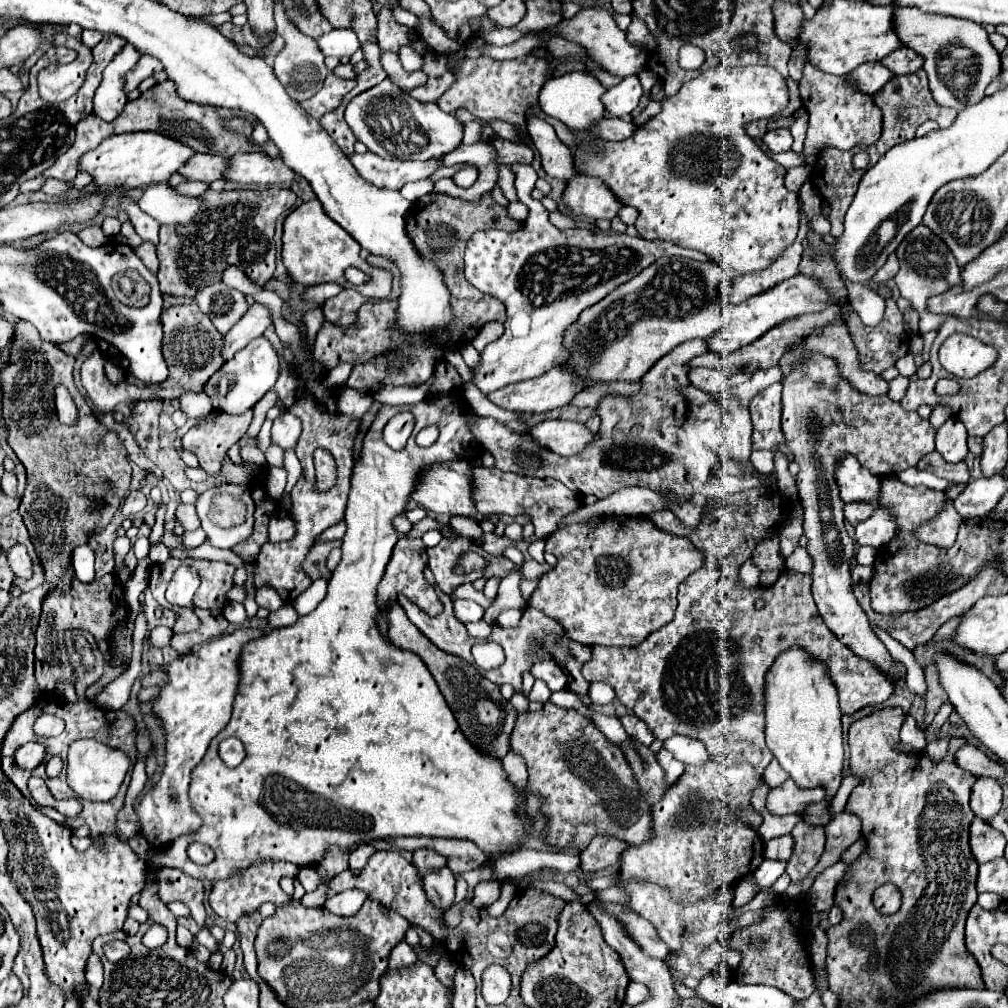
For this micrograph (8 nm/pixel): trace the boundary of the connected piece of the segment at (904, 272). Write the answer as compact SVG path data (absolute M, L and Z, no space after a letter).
M919 224L913 232L909 232L903 238L903 242L897 246L895 254L899 260L899 272L893 280L899 288L899 294L903 298L907 298L911 302L911 306L919 312L919 334L923 336L925 332L939 330L939 326L945 322L945 316L929 314L925 304L931 296L937 296L937 294L949 290L951 286L959 284L959 266L955 264L955 256L951 254L947 244L923 224Z

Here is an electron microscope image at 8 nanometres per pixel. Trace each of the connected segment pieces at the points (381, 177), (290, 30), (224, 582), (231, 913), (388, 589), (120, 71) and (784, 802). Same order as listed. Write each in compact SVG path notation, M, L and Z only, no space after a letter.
M371 152L353 154L349 158L365 180L369 180L379 188L391 188L391 190L401 190L405 182L428 178L441 167L441 159L442 157L427 161L385 159Z
M275 4L275 22L277 22L277 34L285 40L285 46L283 46L283 50L275 56L273 70L275 70L277 78L279 78L279 82L283 84L283 88L287 90L287 94L289 94L293 100L303 102L303 100L315 96L315 94L321 90L321 86L323 86L323 82L325 82L325 78L327 78L327 74L329 74L329 70L327 70L325 62L323 62L325 56L321 54L321 50L319 50L319 46L317 46L317 42L315 42L313 38L301 34L301 32L287 20L285 10L283 10L281 4Z
M191 560L201 576L201 586L195 592L193 606L197 608L223 608L225 606L225 592L233 586L231 574L235 572L227 562L211 562L211 560Z
M263 862L263 864L251 866L239 878L215 882L213 892L209 894L209 904L223 920L233 924L237 922L237 918L243 918L245 914L259 910L259 906L265 902L273 902L276 906L287 906L293 897L281 890L279 880L283 876L297 876L297 872L299 872L299 866L293 866L289 862Z
M401 536L399 542L393 548L391 560L385 568L385 574L381 578L381 584L377 586L377 606L379 606L379 614L377 614L377 626L381 630L381 634L387 638L387 606L391 602L397 602L399 594L403 594L407 600L411 600L415 606L419 606L421 610L425 610L429 616L439 616L443 612L443 604L437 600L437 594L433 590L431 584L427 584L427 580L423 578L423 568L427 566L427 546L423 544L421 538L405 538Z
M125 46L113 62L103 72L103 82L95 92L95 114L107 122L115 120L127 104L125 92L125 74L137 64L141 54L133 46Z
M789 778L789 780L785 780L781 786L769 790L765 808L767 808L767 812L771 812L771 814L775 814L775 816L799 814L807 804L819 802L819 800L823 800L823 798L825 798L825 790L823 790L823 788L805 790L805 788L799 788L799 786Z

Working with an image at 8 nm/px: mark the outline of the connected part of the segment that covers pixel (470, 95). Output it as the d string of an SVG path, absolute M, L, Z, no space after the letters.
M535 56L515 58L515 60L493 60L493 58L465 58L461 68L455 72L457 82L439 98L439 108L445 112L455 112L465 106L473 116L483 120L501 118L517 128L525 130L525 114L529 108L539 104L539 92L545 84L547 62Z

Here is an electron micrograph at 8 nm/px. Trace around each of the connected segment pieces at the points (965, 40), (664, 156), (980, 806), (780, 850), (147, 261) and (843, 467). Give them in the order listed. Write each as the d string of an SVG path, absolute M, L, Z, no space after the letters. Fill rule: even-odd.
M895 6L893 10L893 26L897 30L897 36L901 38L901 42L905 42L907 48L915 50L917 54L921 54L923 58L923 70L929 76L929 86L931 86L931 94L937 100L939 106L947 106L947 108L955 108L961 110L961 104L977 104L985 94L987 84L999 76L1001 72L1001 58L999 52L991 46L989 36L985 32L985 28L977 22L971 20L963 20L963 18L953 18L953 16L943 16L943 14L929 14L919 10L917 6ZM953 48L969 48L975 54L975 64L973 64L973 80L971 86L967 88L965 94L955 94L951 86L947 86L937 72L937 62L943 58L943 50L947 50L951 54Z
M737 66L737 68L711 68L705 74L697 76L695 80L687 82L673 98L663 100L663 112L657 114L655 118L651 118L649 122L645 122L641 126L641 130L637 128L635 134L627 140L621 142L595 142L597 150L585 150L579 148L575 150L575 168L583 170L587 176L599 178L605 186L609 186L609 190L617 196L619 202L635 206L639 210L639 218L635 222L635 228L639 232L641 238L645 240L667 240L673 244L679 244L683 248L691 248L691 250L699 250L707 256L711 256L711 260L715 260L721 266L733 266L733 274L749 274L749 272L757 272L763 270L765 266L769 266L773 262L773 258L781 256L783 250L795 240L797 236L797 228L799 228L799 214L797 214L797 194L789 192L783 184L783 176L785 176L785 168L777 162L773 162L753 140L751 136L745 134L745 126L751 120L757 118L773 118L777 116L789 102L789 94L787 94L787 86L783 76L769 66Z
M977 778L971 788L970 808L977 818L989 820L1001 810L1001 786L993 778Z
M785 834L785 836L779 836L779 838L765 842L763 844L763 856L769 860L783 860L785 862L789 858L789 854L793 852L791 848L793 848L793 840L789 834Z
M143 242L139 248L135 248L135 254L143 260L143 264L149 268L149 270L159 270L159 262L157 262L157 256L155 256L155 246L153 242Z
M843 456L843 460L835 466L835 482L839 482L839 492L843 502L871 502L877 504L879 500L879 478L873 476L869 470L865 470L855 456Z

